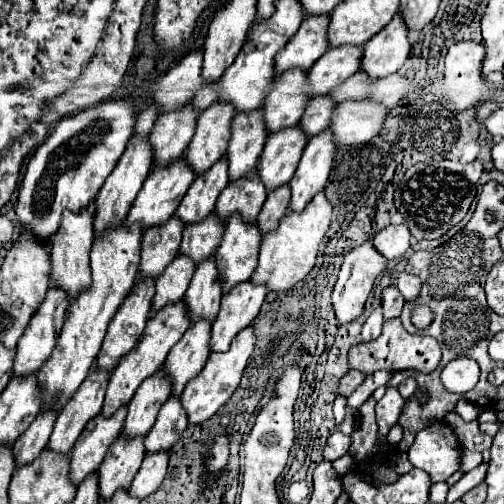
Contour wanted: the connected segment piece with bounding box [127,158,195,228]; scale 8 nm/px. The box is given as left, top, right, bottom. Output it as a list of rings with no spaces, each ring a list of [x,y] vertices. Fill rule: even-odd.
[[[177,158],[177,162],[173,162],[173,166],[169,166],[169,170],[151,170],[127,214],[127,220],[141,222],[143,228],[159,226],[159,224],[167,222],[175,214],[177,206],[181,204],[181,198],[185,196],[185,192],[193,184],[193,180],[195,180],[195,174],[193,174],[193,170],[189,170],[189,166],[185,166],[185,158]]]

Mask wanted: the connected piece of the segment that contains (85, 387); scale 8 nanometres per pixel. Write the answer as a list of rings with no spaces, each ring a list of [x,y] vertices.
[[[95,366],[93,370],[89,370],[89,378],[85,378],[77,394],[61,408],[57,416],[57,422],[49,440],[49,448],[53,452],[67,454],[73,448],[79,434],[83,432],[85,424],[101,412],[107,382],[109,382],[109,374],[97,374]]]

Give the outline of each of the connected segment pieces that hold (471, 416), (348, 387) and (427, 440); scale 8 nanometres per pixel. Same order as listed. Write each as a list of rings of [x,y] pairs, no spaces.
[[[461,400],[461,402],[457,402],[457,406],[455,406],[455,412],[465,420],[465,422],[471,422],[471,420],[477,420],[477,406],[473,406],[471,402],[465,402],[465,400]]]
[[[351,368],[351,370],[341,378],[339,388],[337,388],[337,394],[341,394],[341,396],[351,396],[351,394],[355,392],[355,388],[363,384],[363,380],[365,380],[365,374],[363,374],[361,370],[353,370],[353,368]]]
[[[445,420],[433,422],[427,430],[421,430],[407,456],[409,462],[425,470],[433,482],[445,482],[461,468],[461,446],[457,434]]]

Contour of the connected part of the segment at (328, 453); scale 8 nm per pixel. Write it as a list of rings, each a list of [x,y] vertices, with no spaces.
[[[333,432],[329,436],[329,440],[327,440],[327,446],[323,450],[323,456],[325,456],[325,460],[331,460],[333,462],[333,460],[341,458],[343,454],[347,454],[349,446],[351,446],[351,438],[349,436],[345,436],[343,432]]]

